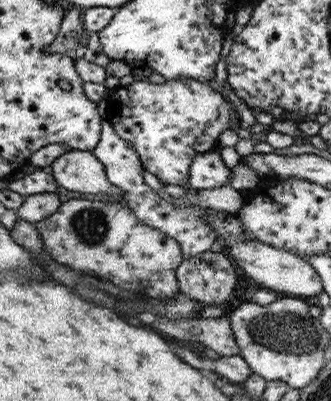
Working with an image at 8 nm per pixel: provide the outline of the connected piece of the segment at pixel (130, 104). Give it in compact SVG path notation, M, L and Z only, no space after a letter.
M138 79L131 85L119 86L112 90L107 101L104 119L111 124L116 135L133 145L144 170L153 173L164 185L188 185L193 158L200 153L215 150L219 135L225 129L236 130L237 123L241 126L241 118L239 115L234 115L236 109L231 102L228 105L222 95L215 92L208 84L193 79L166 80L160 85Z

